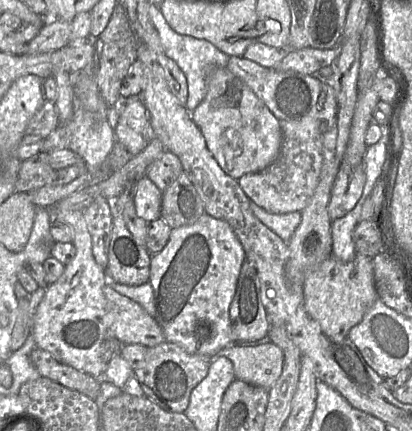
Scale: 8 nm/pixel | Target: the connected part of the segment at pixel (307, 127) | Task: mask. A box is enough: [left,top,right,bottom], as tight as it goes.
[237,120,323,213]

